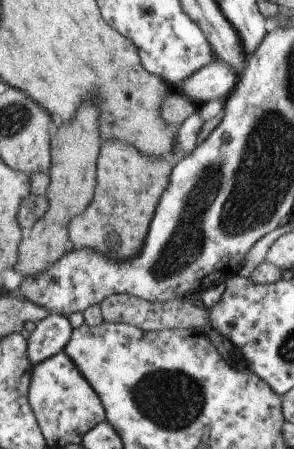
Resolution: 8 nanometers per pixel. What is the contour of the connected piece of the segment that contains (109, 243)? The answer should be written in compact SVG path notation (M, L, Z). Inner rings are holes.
M102 142L96 162L96 185L89 206L68 222L73 249L95 249L107 258L121 262L138 255L143 246L157 203L173 167L169 156L144 155L125 142Z

